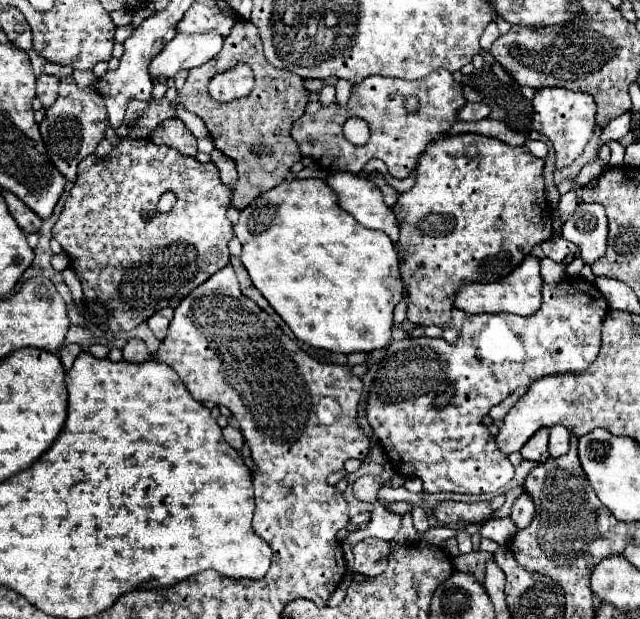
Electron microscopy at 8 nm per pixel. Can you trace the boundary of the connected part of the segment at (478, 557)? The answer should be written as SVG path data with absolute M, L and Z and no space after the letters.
M472 551L466 555L458 555L452 559L454 569L462 573L472 573L480 583L484 581L484 567L492 559L492 553L486 551Z

